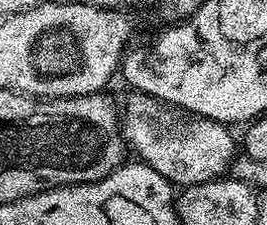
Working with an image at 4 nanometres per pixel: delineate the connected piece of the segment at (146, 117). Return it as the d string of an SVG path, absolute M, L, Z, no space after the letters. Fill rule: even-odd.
M137 91L129 94L131 97L126 101L120 111L120 124L122 135L127 146L139 153L145 164L151 165L164 179L168 179L175 187L188 185L199 185L205 181L219 180L234 164L236 156L236 137L229 133L227 126L220 121L212 121L209 117L187 115L182 111L175 111L173 108L164 107L163 102L154 97L147 97Z

